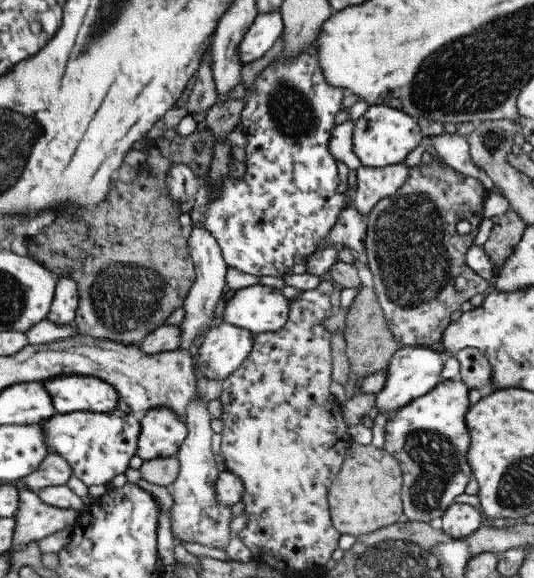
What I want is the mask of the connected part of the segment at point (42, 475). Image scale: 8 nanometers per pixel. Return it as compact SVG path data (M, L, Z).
M51 453L35 472L28 476L23 476L21 482L23 486L34 493L47 486L66 485L73 475L71 465L56 453Z

